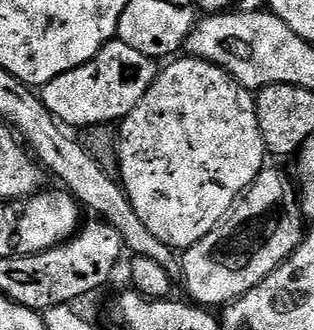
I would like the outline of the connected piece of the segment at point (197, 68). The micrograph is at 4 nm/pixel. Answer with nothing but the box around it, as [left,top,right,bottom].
[118,57,266,249]

